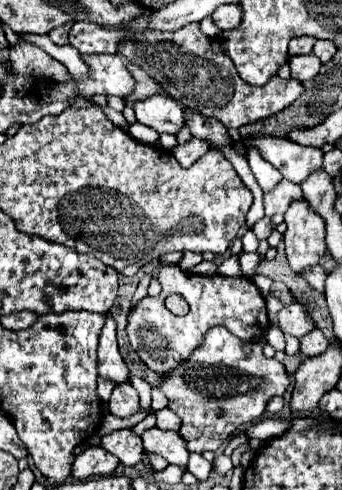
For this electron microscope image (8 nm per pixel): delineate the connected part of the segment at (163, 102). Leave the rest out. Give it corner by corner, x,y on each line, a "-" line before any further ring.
152,94
144,100
134,102
134,114
140,124
154,128
156,132
176,134
184,124
182,106
166,94

